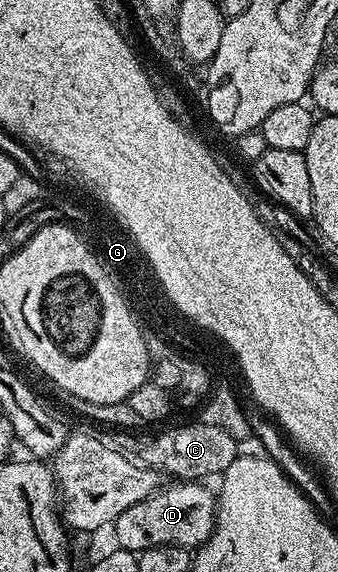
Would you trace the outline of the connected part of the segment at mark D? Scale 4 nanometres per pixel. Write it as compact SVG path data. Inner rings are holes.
M179 480L166 490L160 488L155 493L149 495L145 500L125 508L121 516L113 524L115 538L118 549L121 550L148 550L154 546L186 546L188 548L198 548L211 539L211 533L215 527L215 511L217 509L217 498L214 493L206 490L206 485L195 480Z

